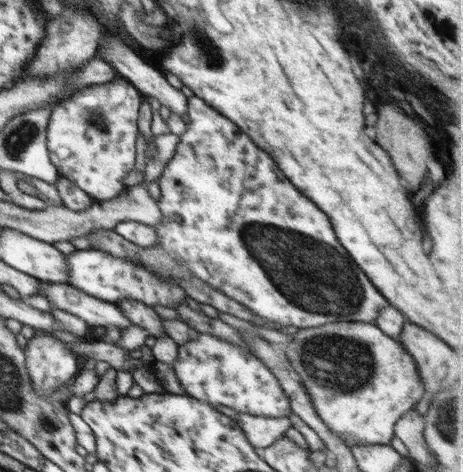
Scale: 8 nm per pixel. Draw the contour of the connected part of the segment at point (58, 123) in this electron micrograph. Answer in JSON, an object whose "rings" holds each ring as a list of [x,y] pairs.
{"rings":[[[122,76],[102,85],[84,87],[54,105],[47,130],[47,149],[59,174],[74,182],[95,202],[113,199],[124,191],[124,177],[135,168],[137,126],[142,94]]]}

